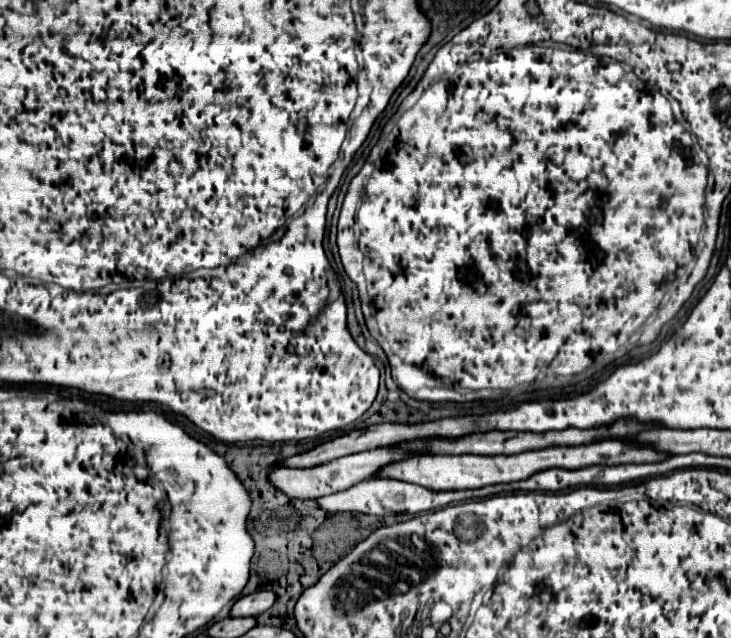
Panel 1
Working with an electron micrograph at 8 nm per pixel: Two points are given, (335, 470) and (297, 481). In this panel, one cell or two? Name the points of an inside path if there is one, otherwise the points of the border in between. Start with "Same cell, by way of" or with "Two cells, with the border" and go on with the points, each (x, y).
Same cell, by way of (316, 473)

